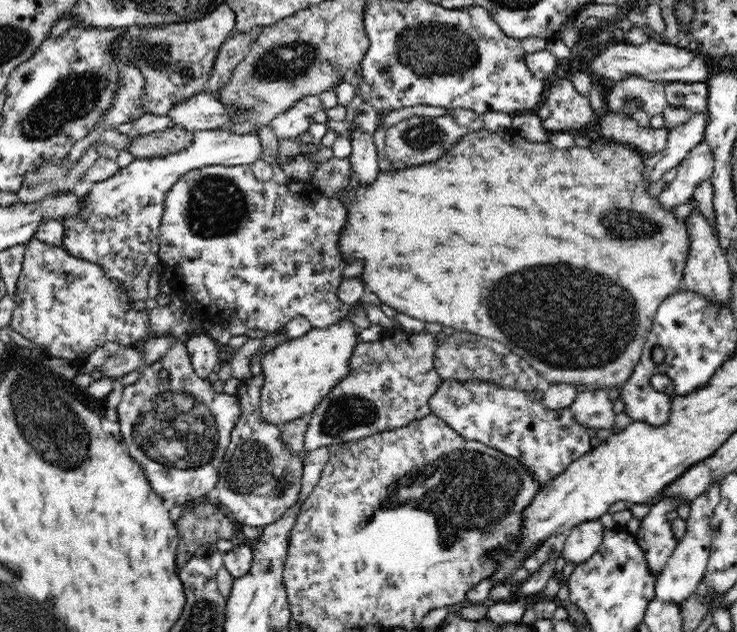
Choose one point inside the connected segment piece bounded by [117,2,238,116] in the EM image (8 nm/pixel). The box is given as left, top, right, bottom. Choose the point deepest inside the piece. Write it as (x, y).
(176, 61)

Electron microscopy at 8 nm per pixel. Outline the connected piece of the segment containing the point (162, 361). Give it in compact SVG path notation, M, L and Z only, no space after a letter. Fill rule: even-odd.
M174 341L168 351L163 351L156 359L144 363L140 371L138 380L125 386L122 402L117 406L122 442L127 446L129 455L146 472L146 478L154 493L164 502L174 502L178 506L186 506L188 502L200 502L218 484L219 468L223 464L231 432L241 413L238 398L228 393L218 393L208 377L203 379L196 374L186 344L182 341ZM161 370L170 373L168 380L159 378Z

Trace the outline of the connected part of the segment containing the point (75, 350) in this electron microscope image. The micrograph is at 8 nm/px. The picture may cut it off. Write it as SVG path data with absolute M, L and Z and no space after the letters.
M36 236L25 247L22 272L16 282L16 297L13 298L14 312L8 326L42 347L44 357L68 358L79 363L106 342L118 342L121 348L126 348L138 346L141 341L153 336L149 327L149 311L135 309L121 284L106 278L99 264L72 256L66 249L46 244Z

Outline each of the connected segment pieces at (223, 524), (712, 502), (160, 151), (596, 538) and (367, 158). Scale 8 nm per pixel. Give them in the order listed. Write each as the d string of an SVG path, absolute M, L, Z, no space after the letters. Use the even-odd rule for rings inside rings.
M207 502L195 505L194 508L184 510L177 524L180 543L177 550L177 567L182 567L202 545L214 543L219 540L231 540L234 534L234 522L219 506Z
M712 481L706 492L696 497L696 500L690 505L691 512L686 522L685 536L677 543L677 548L672 552L673 556L670 556L665 568L662 568L656 586L654 586L655 598L658 600L680 605L684 600L688 600L692 594L695 594L694 592L696 592L696 588L698 588L698 584L704 578L707 570L712 544L710 520L720 500L720 481Z
M176 126L130 138L132 145L126 152L130 152L137 159L166 157L189 148L193 138L193 131Z
M585 521L570 530L561 555L566 563L586 563L600 549L605 528L599 521Z
M354 128L349 130L353 147L352 155L349 157L350 166L358 176L362 186L370 186L378 178L378 156L377 148L372 135L365 130Z

